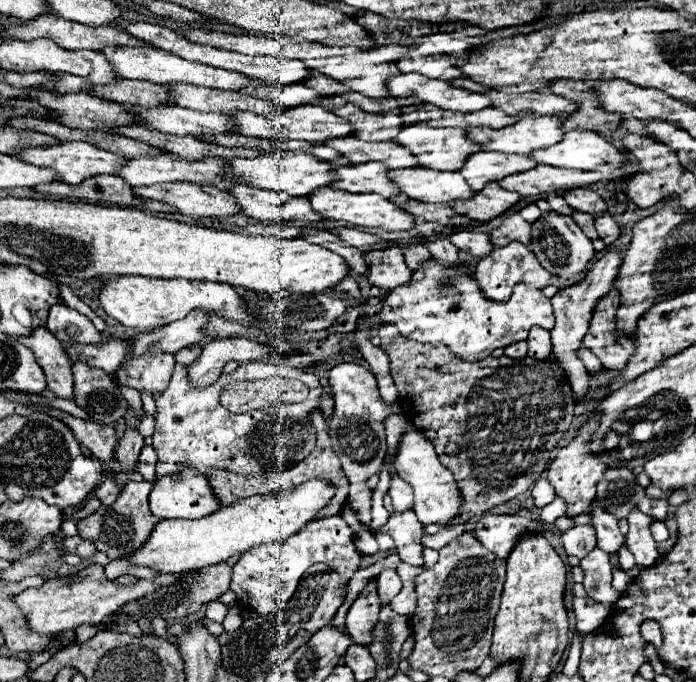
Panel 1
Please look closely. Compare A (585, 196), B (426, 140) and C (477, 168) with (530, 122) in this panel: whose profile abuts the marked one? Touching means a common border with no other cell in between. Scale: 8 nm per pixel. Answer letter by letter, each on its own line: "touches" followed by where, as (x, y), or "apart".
A: apart
B: touches (471, 140)
C: touches (503, 152)

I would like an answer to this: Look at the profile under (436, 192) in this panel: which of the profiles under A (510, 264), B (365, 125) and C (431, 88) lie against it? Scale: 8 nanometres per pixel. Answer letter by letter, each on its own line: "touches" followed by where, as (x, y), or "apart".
A: apart
B: apart
C: apart

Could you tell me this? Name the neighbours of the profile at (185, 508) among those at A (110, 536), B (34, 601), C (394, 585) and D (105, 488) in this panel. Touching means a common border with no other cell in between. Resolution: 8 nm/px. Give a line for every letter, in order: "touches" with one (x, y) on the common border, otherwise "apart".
A: touches (149, 504)
B: apart
C: apart
D: apart

